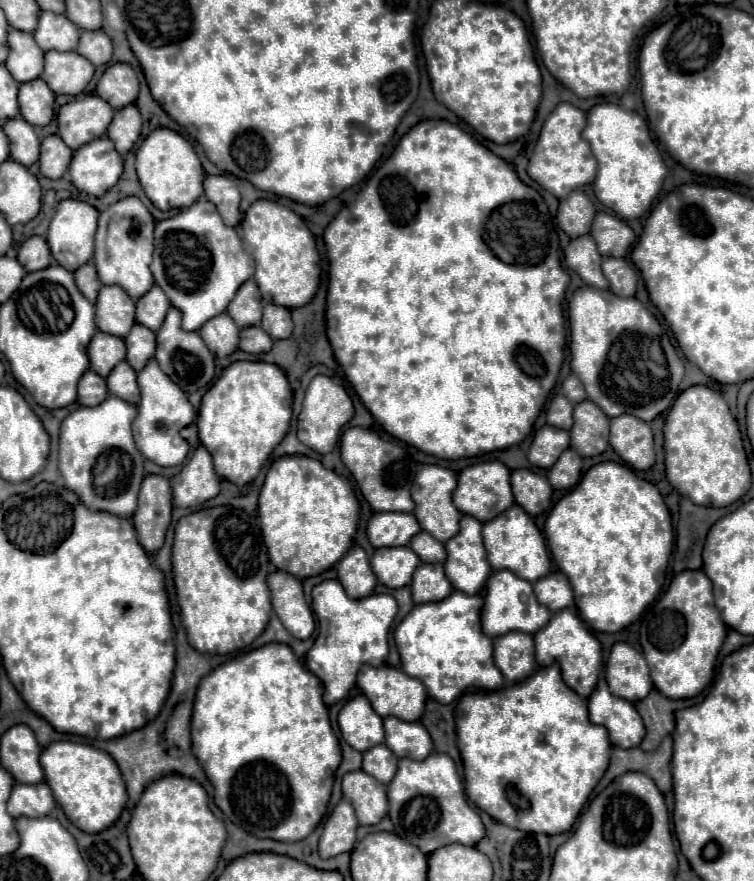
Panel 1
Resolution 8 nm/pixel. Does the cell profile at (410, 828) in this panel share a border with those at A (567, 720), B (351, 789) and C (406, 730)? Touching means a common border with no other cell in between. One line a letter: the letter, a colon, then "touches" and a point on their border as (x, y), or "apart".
A: touches (465, 792)
B: touches (387, 800)
C: touches (417, 760)

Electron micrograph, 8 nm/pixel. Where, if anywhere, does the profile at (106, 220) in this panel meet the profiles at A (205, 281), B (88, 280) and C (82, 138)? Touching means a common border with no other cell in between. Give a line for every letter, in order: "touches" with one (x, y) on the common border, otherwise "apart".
A: touches (152, 254)
B: touches (96, 272)
C: apart

